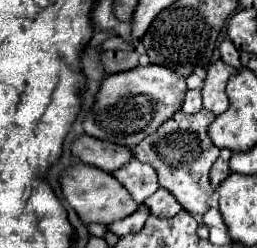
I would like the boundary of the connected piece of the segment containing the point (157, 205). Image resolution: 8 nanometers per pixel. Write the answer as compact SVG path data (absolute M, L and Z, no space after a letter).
M159 188L153 196L147 198L145 206L157 214L157 216L165 216L165 218L171 218L175 216L179 210L181 210L181 204L177 202L177 198L173 198L173 194L169 194L165 188Z

